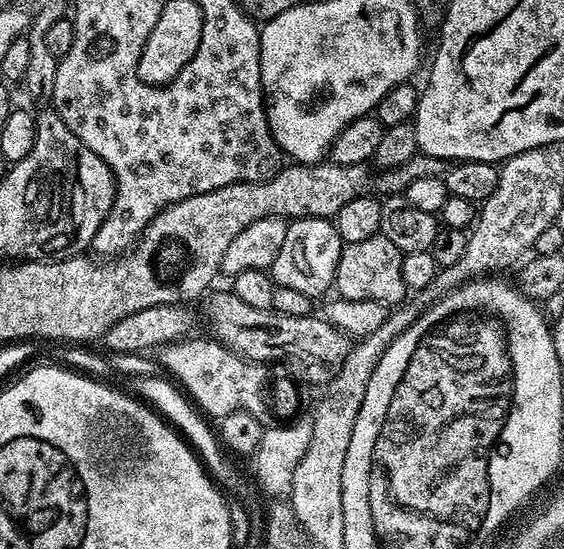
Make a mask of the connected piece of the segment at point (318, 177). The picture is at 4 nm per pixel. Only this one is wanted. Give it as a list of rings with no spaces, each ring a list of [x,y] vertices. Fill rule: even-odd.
[[[331,161],[311,165],[284,165],[271,179],[261,183],[226,185],[222,189],[191,195],[163,207],[144,226],[134,246],[111,261],[84,259],[88,257],[79,254],[55,261],[25,262],[24,279],[28,279],[28,283],[24,283],[24,311],[28,311],[28,319],[24,319],[24,323],[28,323],[28,336],[41,335],[44,339],[64,339],[60,341],[99,340],[114,324],[122,321],[122,317],[130,317],[130,313],[138,313],[141,309],[151,307],[191,304],[191,299],[198,298],[200,294],[203,296],[213,286],[211,283],[220,271],[222,253],[226,253],[230,241],[234,241],[234,237],[238,237],[238,233],[242,233],[246,225],[254,225],[254,221],[262,221],[262,217],[275,215],[279,219],[289,221],[309,217],[334,217],[338,209],[346,205],[346,201],[369,190],[368,169],[362,163],[338,165]]]

